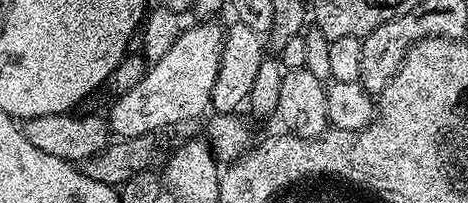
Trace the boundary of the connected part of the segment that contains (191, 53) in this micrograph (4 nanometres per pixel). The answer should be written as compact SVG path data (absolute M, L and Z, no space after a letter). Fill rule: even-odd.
M202 20L197 23L199 26L187 25L171 50L147 69L144 80L113 99L108 125L118 138L153 135L154 130L190 122L211 109L210 97L220 68L224 37L223 27L218 27L216 22Z

